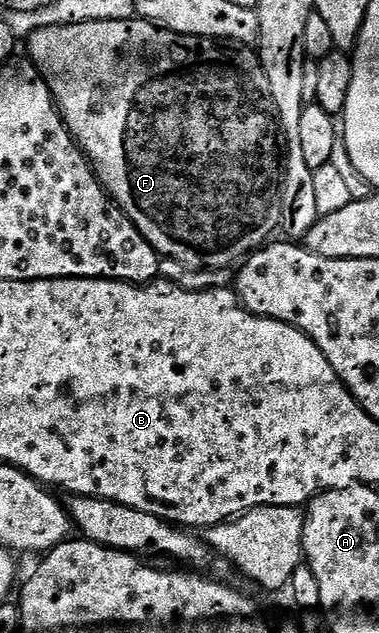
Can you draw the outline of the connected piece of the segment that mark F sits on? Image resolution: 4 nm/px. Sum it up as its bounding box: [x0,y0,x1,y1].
[25,16,285,270]

